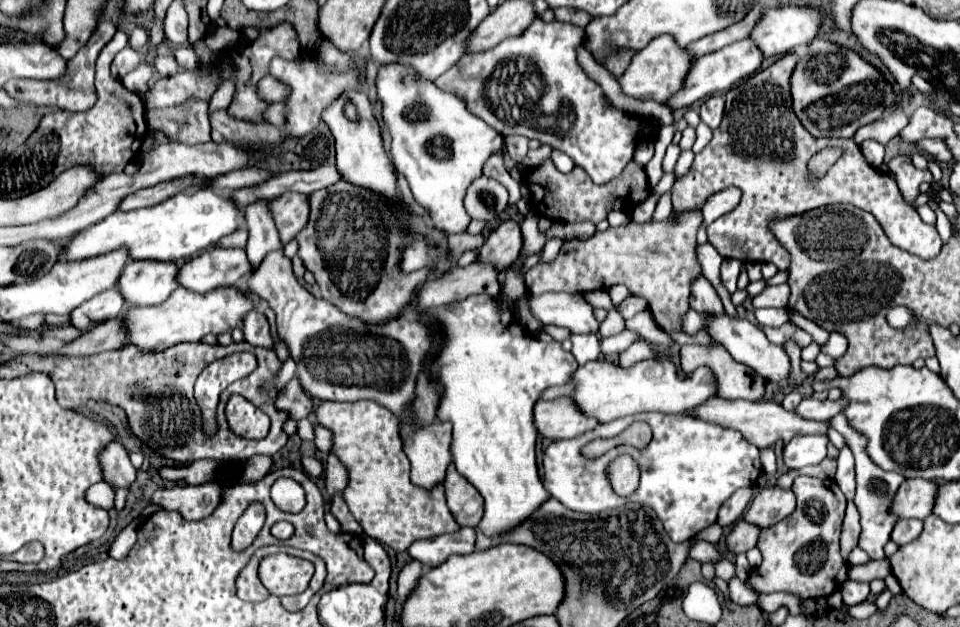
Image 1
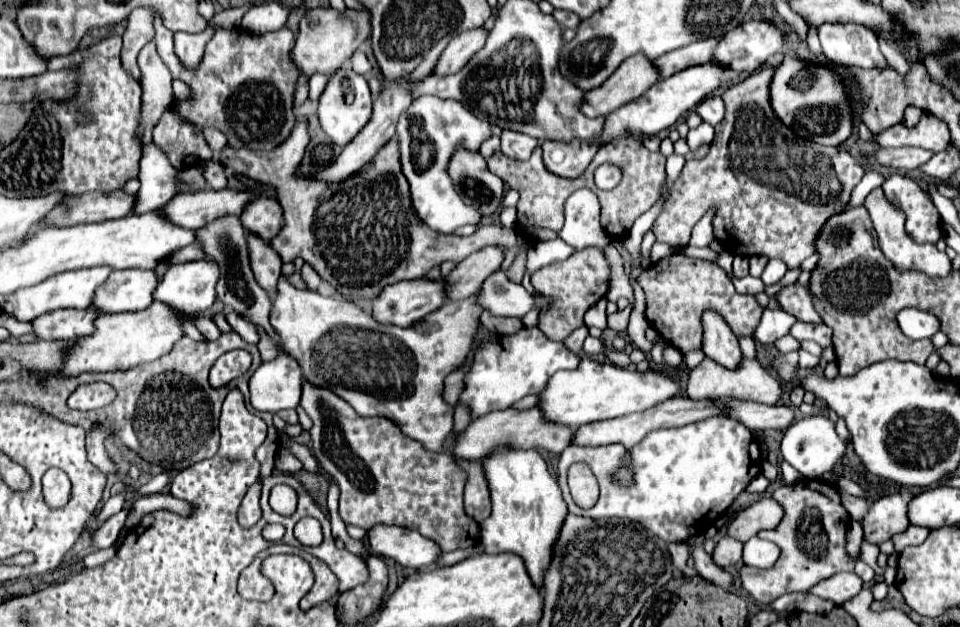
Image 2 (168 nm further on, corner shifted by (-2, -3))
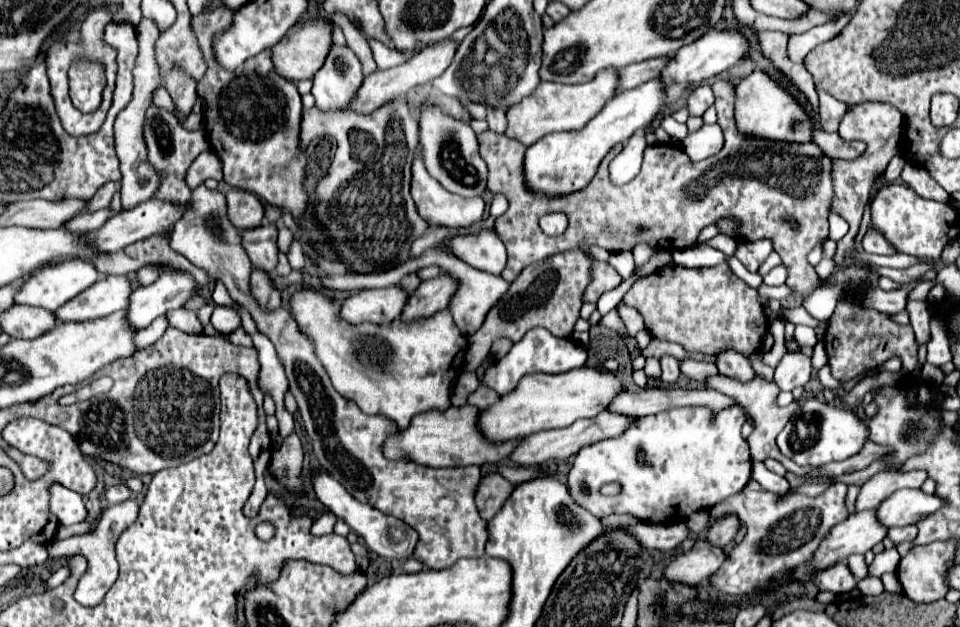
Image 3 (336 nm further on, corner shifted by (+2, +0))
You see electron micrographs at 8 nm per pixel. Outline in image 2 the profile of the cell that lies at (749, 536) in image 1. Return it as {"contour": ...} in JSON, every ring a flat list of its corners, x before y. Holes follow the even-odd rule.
{"contour":[[722,536,716,544,716,550,714,550,714,562,722,568,738,564,742,560,742,550,744,550,744,544,736,542,736,538]]}

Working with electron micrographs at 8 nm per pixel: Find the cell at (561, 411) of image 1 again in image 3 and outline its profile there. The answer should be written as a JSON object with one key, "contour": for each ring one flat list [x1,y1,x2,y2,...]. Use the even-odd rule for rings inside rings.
{"contour":[[462,405,462,407,450,407,446,411,426,411,422,415,416,415,410,421,410,427,406,431,398,431,386,439,382,445,388,459,408,459,418,465,428,467,456,467,456,465,494,465,508,461,508,455,516,447,518,441,492,445,480,435,476,421,478,421,478,407]]}

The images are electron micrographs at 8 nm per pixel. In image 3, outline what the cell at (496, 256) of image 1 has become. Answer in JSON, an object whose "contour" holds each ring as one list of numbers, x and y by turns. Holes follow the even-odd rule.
{"contour":[[444,273,438,275,436,279,422,281,420,287,406,301,406,307,400,315,400,321,412,323,412,321,430,317,440,309,446,309,450,297,456,291,456,285,458,283,450,275,444,275]]}

